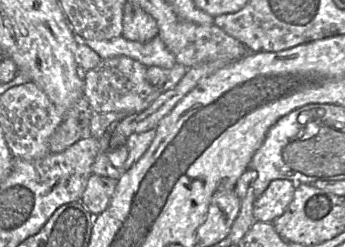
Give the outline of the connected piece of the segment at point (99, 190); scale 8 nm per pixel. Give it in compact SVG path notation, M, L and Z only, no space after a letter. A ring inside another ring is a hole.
M91 174L80 202L97 216L108 207L117 184L118 179Z

